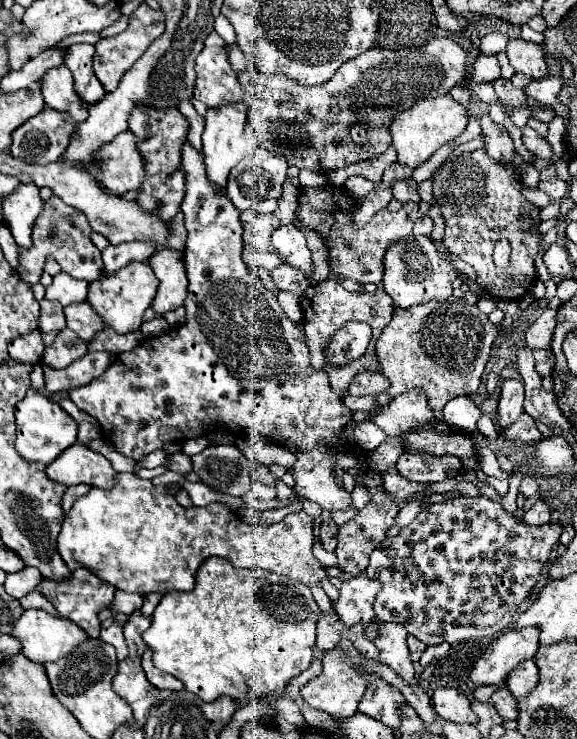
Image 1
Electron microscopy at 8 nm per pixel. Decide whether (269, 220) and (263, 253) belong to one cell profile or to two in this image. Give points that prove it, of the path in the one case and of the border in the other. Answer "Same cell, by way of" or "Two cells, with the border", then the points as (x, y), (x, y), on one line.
Same cell, by way of (265, 236)

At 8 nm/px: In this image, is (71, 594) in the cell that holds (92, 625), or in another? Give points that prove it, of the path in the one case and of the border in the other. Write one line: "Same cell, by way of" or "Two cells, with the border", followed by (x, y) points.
Same cell, by way of (88, 613)

